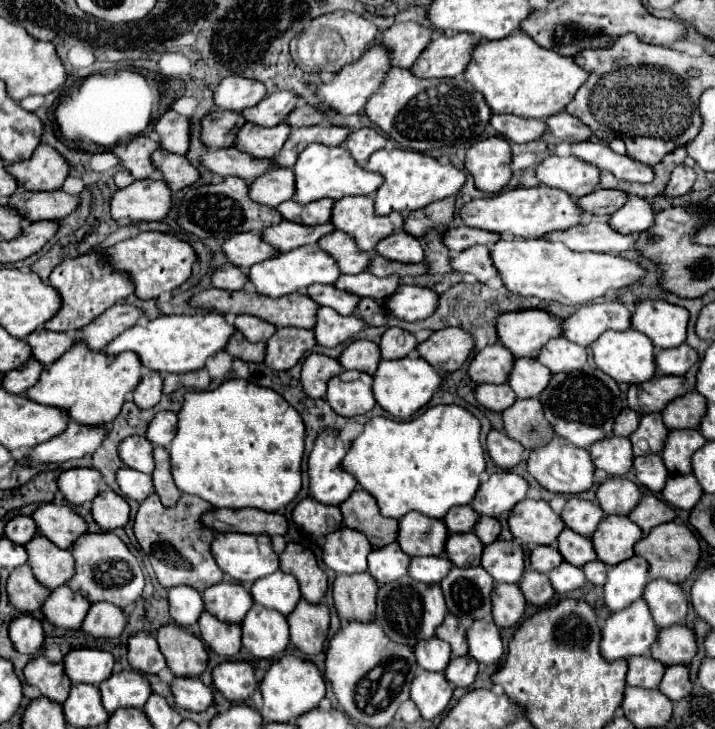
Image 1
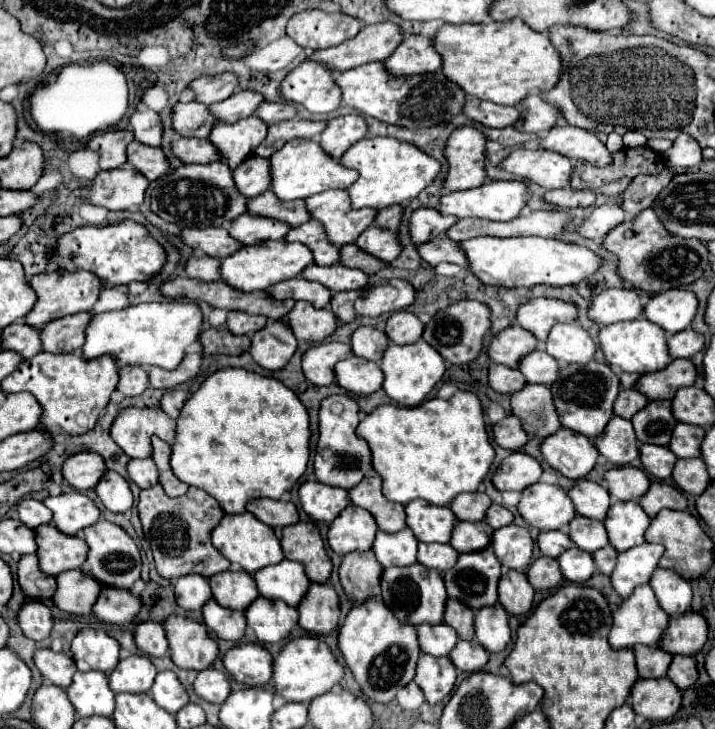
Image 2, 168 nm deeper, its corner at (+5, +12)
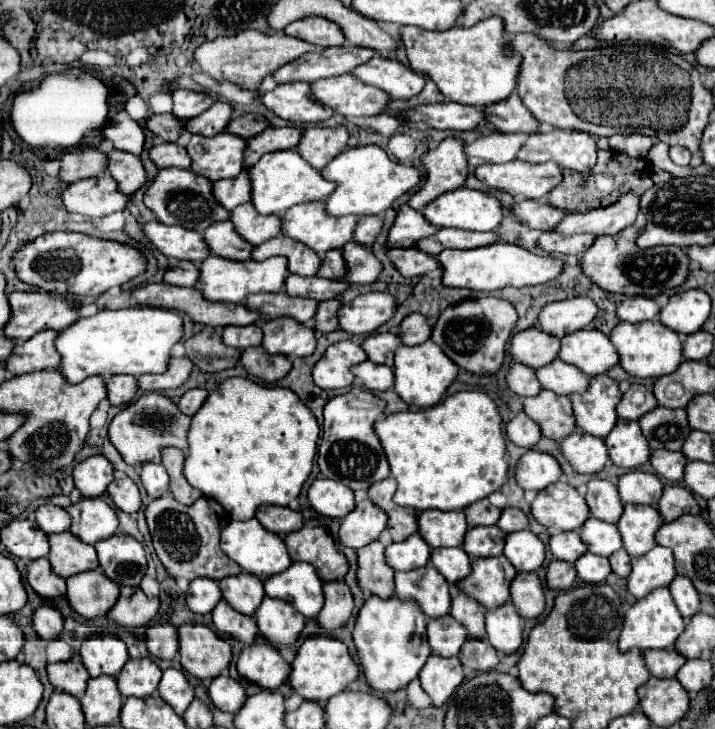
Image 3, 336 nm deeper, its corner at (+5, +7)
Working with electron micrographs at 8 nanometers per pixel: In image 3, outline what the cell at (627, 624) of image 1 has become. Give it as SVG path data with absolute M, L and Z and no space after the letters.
M655 589L655 593L649 593L647 597L639 599L629 613L625 615L623 621L623 631L621 631L621 639L619 639L619 649L625 653L633 647L639 649L665 649L665 647L673 647L677 637L685 631L685 623L683 617L669 593L669 589Z

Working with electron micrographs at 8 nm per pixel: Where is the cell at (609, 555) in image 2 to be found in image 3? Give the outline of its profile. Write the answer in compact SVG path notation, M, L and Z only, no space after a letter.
M625 549L615 551L615 553L609 557L609 563L611 563L613 573L617 573L617 575L621 575L621 577L627 577L627 573L631 573L631 557L627 555Z

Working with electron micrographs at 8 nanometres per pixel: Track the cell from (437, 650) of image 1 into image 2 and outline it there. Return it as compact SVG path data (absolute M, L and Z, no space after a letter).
M419 624L417 636L419 636L421 652L431 656L447 656L457 642L455 630L449 628L447 624L437 624L437 626Z

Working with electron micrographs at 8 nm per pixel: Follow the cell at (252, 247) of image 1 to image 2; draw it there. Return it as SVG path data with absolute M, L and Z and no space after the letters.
M185 228L181 238L185 244L217 260L227 258L243 248L243 244L235 240L225 228Z

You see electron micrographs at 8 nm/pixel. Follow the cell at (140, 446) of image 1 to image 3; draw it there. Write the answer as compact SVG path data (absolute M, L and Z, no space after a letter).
M145 393L113 417L113 421L109 423L109 441L115 445L127 465L143 465L149 461L161 463L163 447L177 447L187 453L189 423L191 417L181 413L173 399L161 393Z

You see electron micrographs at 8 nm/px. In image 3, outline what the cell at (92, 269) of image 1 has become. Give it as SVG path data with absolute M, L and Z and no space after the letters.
M11 293L11 317L3 327L5 337L13 341L27 341L35 333L51 329L63 331L77 321L77 311L71 299L53 293Z

